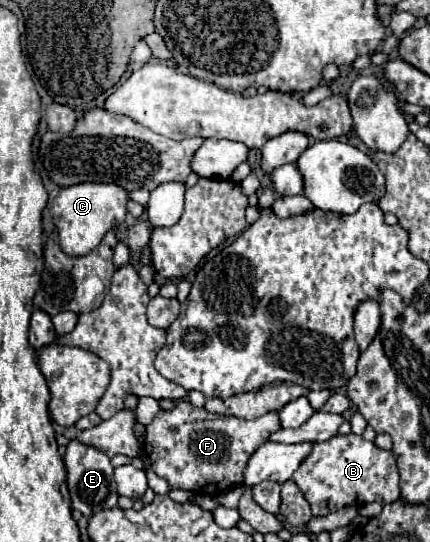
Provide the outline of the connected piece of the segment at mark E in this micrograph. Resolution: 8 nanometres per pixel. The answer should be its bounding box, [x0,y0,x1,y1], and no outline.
[63,438,119,518]

